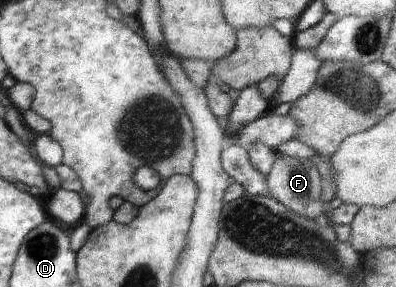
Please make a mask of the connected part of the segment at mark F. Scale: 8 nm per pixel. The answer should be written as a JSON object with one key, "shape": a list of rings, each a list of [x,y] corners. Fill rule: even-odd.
{"shape":[[[277,153],[275,162],[266,175],[266,181],[269,195],[294,213],[319,219],[326,210],[327,206],[321,201],[321,175],[309,158],[295,158]]]}

